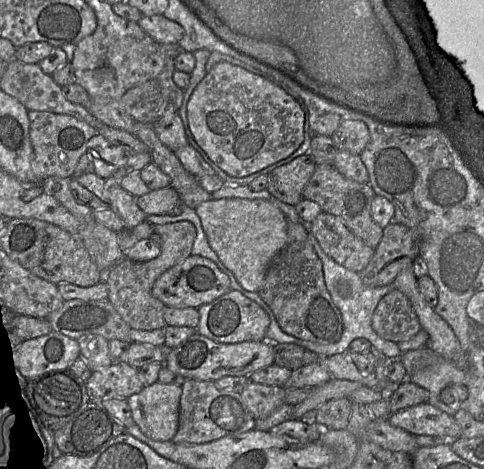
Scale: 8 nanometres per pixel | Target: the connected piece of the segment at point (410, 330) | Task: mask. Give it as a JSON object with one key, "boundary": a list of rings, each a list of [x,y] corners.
{"boundary":[[[397,289],[378,303],[371,326],[382,339],[396,344],[409,340],[422,329],[408,298]]]}

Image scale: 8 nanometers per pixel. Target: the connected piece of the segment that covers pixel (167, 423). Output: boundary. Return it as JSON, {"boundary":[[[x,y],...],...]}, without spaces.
{"boundary":[[[156,382],[127,399],[132,418],[143,434],[156,441],[173,439],[181,394],[182,386]]]}

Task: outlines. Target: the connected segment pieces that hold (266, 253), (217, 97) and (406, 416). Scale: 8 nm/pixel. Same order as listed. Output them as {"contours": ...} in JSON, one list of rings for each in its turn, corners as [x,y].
{"contours":[[[[224,198],[195,208],[208,243],[221,262],[249,292],[259,292],[267,270],[287,240],[287,219],[272,199]]],[[[228,61],[218,62],[200,81],[187,106],[188,142],[229,176],[242,178],[291,156],[304,142],[306,110],[278,85]]],[[[422,403],[387,417],[389,423],[402,428],[414,436],[446,436],[457,439],[461,437],[461,428],[454,416],[451,416],[428,403]]]]}

